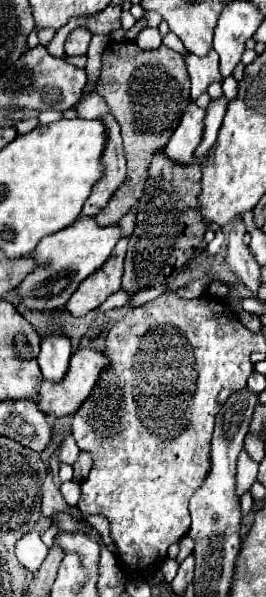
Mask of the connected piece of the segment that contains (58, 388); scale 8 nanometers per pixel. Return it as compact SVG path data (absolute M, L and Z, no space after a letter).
M79 348L77 352L73 352L71 356L71 364L69 364L69 372L67 378L63 378L63 382L53 384L53 382L41 382L41 392L37 398L37 406L47 414L47 416L69 416L75 414L75 410L79 410L79 406L91 396L99 376L109 368L109 360L105 358L105 354L101 350L91 350L91 348Z

